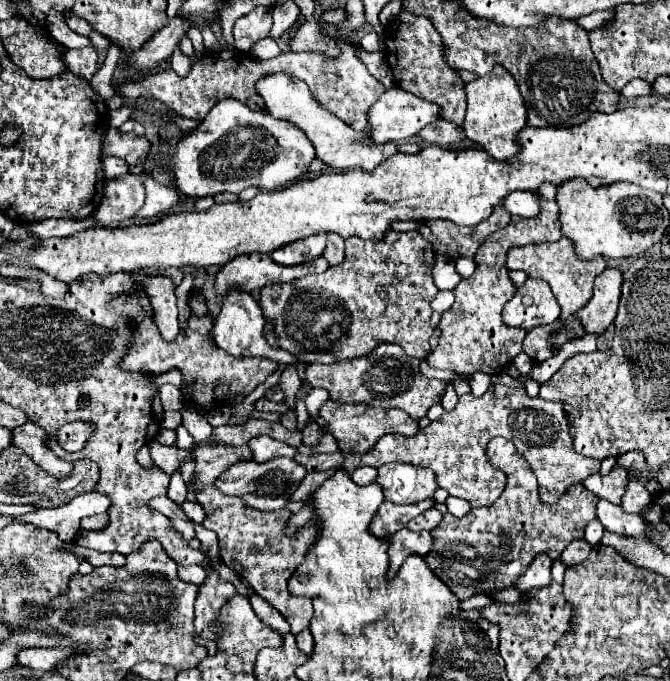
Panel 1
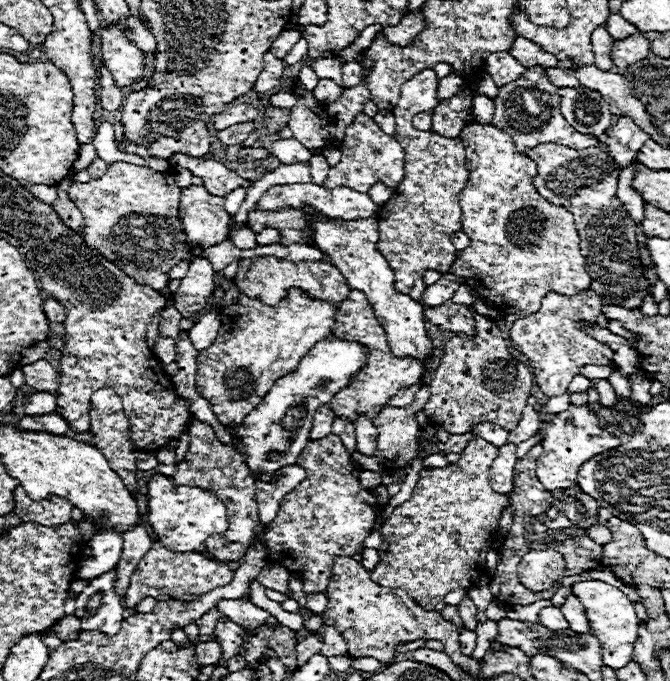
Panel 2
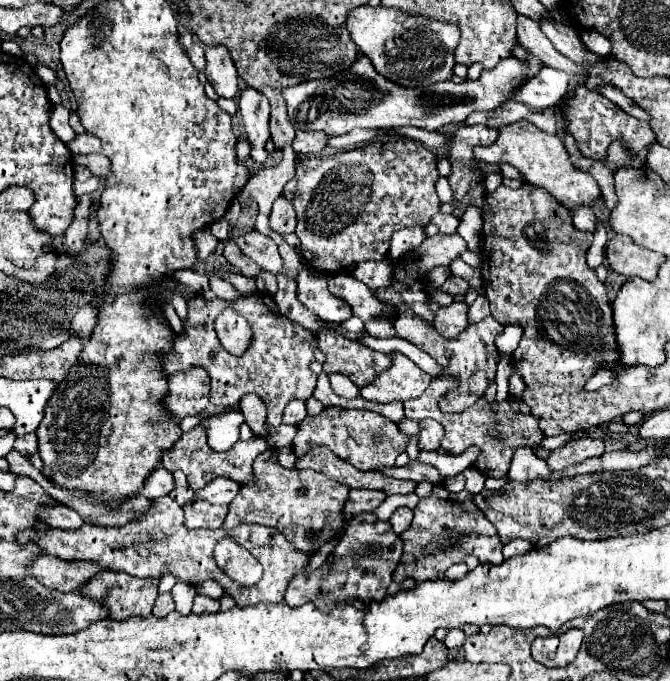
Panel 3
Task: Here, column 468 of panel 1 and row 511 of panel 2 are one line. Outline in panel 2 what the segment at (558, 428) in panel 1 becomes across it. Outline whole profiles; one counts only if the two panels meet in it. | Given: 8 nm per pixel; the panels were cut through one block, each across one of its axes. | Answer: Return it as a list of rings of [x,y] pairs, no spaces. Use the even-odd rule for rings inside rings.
[[[472,438],[472,440],[468,442],[466,450],[462,452],[462,456],[460,456],[458,462],[454,462],[454,464],[450,464],[450,466],[446,466],[446,468],[422,468],[422,470],[420,470],[420,478],[418,478],[418,482],[416,482],[416,486],[414,486],[414,490],[412,490],[410,500],[402,502],[402,504],[390,514],[390,518],[388,518],[388,520],[384,522],[384,526],[382,526],[382,538],[384,538],[384,542],[382,542],[380,548],[378,548],[378,552],[380,552],[380,562],[378,562],[378,564],[374,566],[374,570],[372,570],[372,578],[374,578],[380,586],[386,586],[386,588],[402,588],[402,590],[408,592],[408,596],[410,596],[420,608],[424,608],[424,610],[434,610],[434,606],[436,606],[438,602],[442,602],[442,598],[444,598],[450,590],[456,590],[456,588],[470,590],[472,586],[476,586],[476,584],[484,578],[484,574],[486,574],[486,554],[488,554],[488,550],[490,550],[490,546],[492,546],[492,542],[494,542],[494,536],[496,536],[496,532],[498,532],[500,514],[502,514],[502,510],[504,510],[506,504],[508,504],[508,496],[506,496],[506,494],[498,494],[498,492],[494,492],[494,490],[490,488],[488,470],[490,470],[490,466],[492,466],[492,462],[494,462],[496,456],[498,456],[498,448],[496,448],[496,446],[488,444],[486,440]]]

